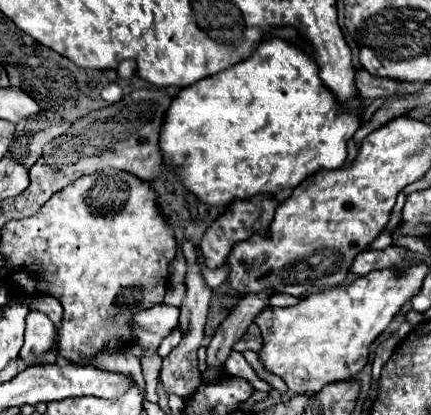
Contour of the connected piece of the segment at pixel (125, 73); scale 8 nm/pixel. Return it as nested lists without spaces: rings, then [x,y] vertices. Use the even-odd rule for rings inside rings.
[[[127,59],[127,61],[123,61],[123,63],[117,67],[119,79],[131,79],[135,73],[137,73],[137,65],[135,65],[133,59]]]

